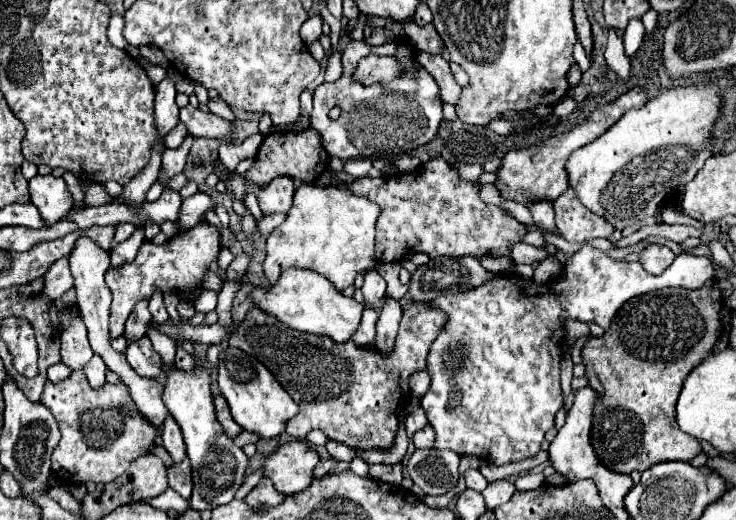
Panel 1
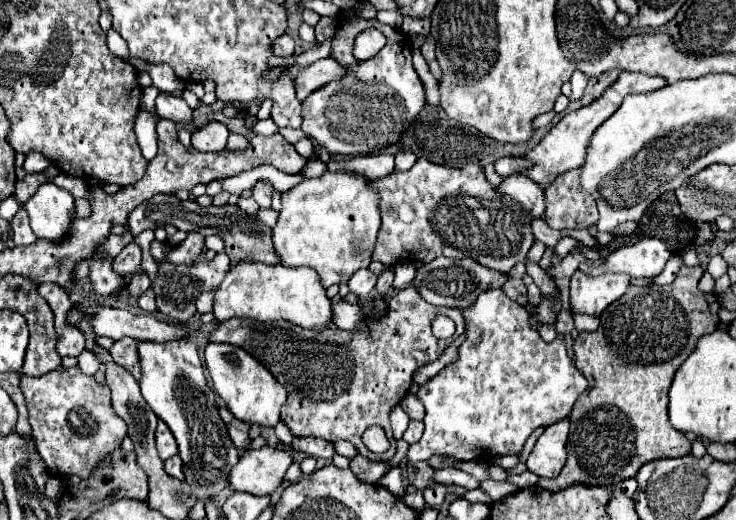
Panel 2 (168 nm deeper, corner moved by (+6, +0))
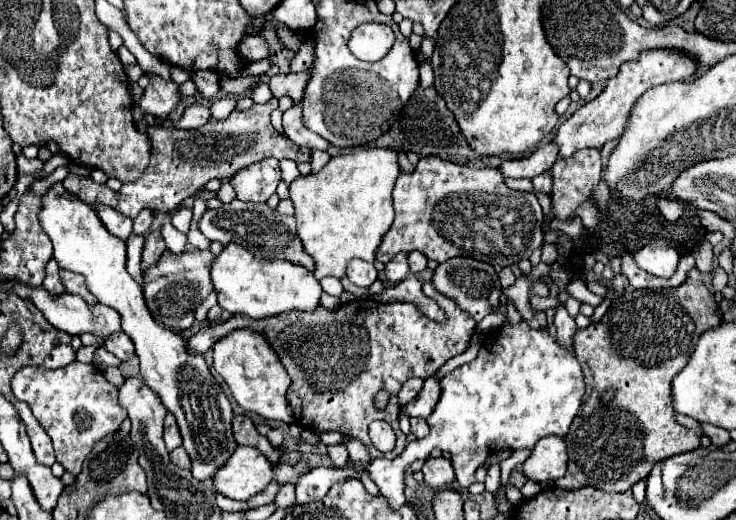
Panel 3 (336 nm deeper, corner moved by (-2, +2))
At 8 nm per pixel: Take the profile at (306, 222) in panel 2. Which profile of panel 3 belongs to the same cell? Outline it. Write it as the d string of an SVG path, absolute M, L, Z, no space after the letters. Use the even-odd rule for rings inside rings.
M374 148L374 150L356 150L356 152L350 152L350 154L340 154L340 156L334 156L320 172L316 174L308 174L308 176L300 176L298 180L294 180L290 184L290 200L294 202L294 208L296 208L296 232L302 240L302 246L306 250L306 254L310 254L314 258L314 264L316 264L316 270L314 270L314 276L318 280L326 278L326 276L334 276L334 278L344 278L346 276L346 266L350 260L354 258L360 258L360 260L366 260L366 262L374 262L374 252L376 248L380 246L386 230L392 226L394 222L394 208L392 208L392 188L394 188L394 182L400 174L400 168L398 168L398 160L396 160L398 152L396 150L388 150L388 148Z

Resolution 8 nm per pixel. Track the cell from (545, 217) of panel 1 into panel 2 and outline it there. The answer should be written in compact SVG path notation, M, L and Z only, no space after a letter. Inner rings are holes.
M524 174L518 176L508 176L504 178L504 182L496 188L500 194L514 198L516 202L520 202L530 216L534 218L542 218L544 214L544 190L534 184L534 180L530 180Z

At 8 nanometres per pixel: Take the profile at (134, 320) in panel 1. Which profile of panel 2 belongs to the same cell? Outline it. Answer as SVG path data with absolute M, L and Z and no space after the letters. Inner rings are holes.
M136 272L136 274L132 274L132 278L130 278L130 282L128 282L130 300L136 302L138 296L140 296L144 290L148 290L148 288L150 288L150 278L148 278L146 272Z

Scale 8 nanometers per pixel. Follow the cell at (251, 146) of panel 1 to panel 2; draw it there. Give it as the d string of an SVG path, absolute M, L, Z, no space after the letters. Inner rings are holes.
M208 122L206 126L192 132L192 146L204 152L218 152L226 146L228 128L220 122Z

